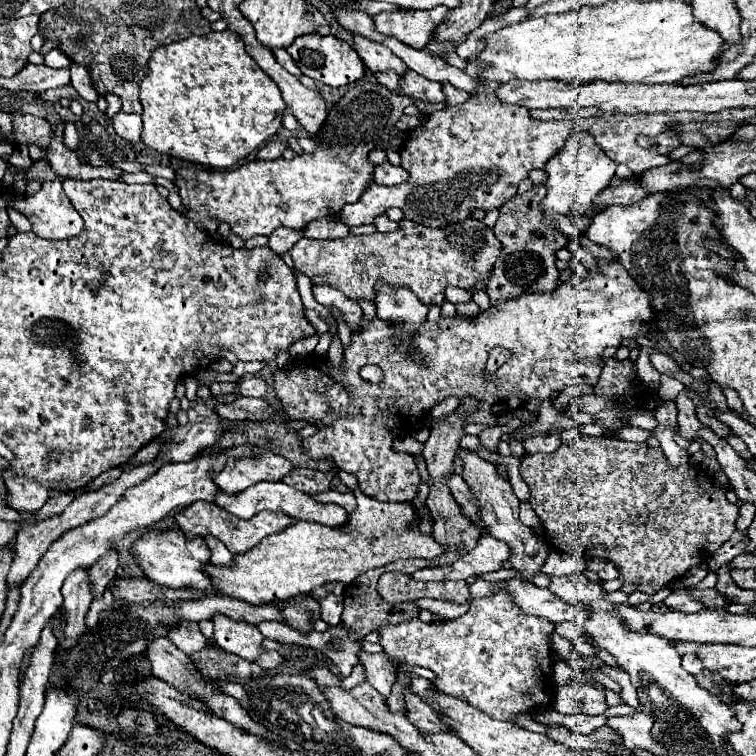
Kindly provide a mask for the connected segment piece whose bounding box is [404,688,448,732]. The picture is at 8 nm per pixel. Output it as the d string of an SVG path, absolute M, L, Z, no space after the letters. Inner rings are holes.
M404 688L404 698L406 698L406 714L410 722L416 724L422 732L448 730L436 716L436 712L432 712L432 708L424 700L420 700L416 694L412 694L408 688Z

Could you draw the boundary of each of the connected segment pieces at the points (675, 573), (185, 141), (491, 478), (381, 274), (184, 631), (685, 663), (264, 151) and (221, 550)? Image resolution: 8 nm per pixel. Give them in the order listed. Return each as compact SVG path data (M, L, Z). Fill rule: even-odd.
M586 436L586 440L582 440L582 442L562 444L552 454L528 454L528 456L524 456L524 460L520 464L520 476L530 488L530 506L534 508L538 520L544 524L544 534L546 534L548 542L558 552L582 556L586 560L590 560L590 558L610 560L620 570L622 578L626 578L626 580L634 578L636 574L640 574L642 582L640 582L638 588L650 596L654 595L654 592L658 592L664 584L682 578L690 568L702 564L708 554L716 552L726 540L730 540L730 536L734 534L734 522L738 518L738 506L730 504L728 498L726 498L726 490L732 488L730 484L728 486L720 486L702 466L696 468L692 464L682 464L682 466L674 468L674 466L668 464L668 460L666 460L662 450L650 448L646 442L626 442L626 440L616 440L616 438L592 438L592 436Z
M210 32L206 36L190 36L186 40L160 46L152 52L148 74L140 84L140 102L144 106L142 142L162 154L196 162L202 166L228 168L260 148L270 136L282 128L286 104L276 82L258 68L244 50L244 42L236 32Z
M460 450L460 458L464 460L464 470L462 470L462 478L466 480L466 484L470 486L472 494L478 498L480 502L480 518L486 524L486 530L490 536L506 542L512 548L512 566L514 570L520 572L522 578L532 578L534 574L540 572L544 560L550 554L550 546L544 538L538 538L532 534L532 528L524 526L518 518L518 504L520 500L514 496L512 486L508 480L500 478L496 474L496 466L492 462L482 460L478 454L470 452L470 450Z
M476 218L440 230L402 220L400 230L388 234L374 232L370 236L348 236L344 240L300 238L290 254L294 268L308 276L312 284L328 282L352 300L366 298L374 302L376 280L386 280L394 286L408 286L428 306L446 300L444 286L448 284L468 292L472 288L486 288L492 264L500 256L500 242L494 232Z
M183 621L176 628L172 628L172 632L168 632L168 638L172 640L172 644L182 650L184 654L192 656L194 652L207 648L209 641L200 632L196 623Z
M688 652L682 656L682 668L688 670L688 674L698 674L702 670L702 664L700 664L700 658L696 656L696 652Z
M272 140L266 146L262 146L258 150L258 158L260 160L276 160L282 156L282 152L288 148L288 142L280 142L280 140Z
M204 536L204 542L206 542L206 544L208 544L208 548L210 548L212 564L228 566L228 564L232 562L232 554L230 554L230 550L228 550L220 540L216 540L214 536Z

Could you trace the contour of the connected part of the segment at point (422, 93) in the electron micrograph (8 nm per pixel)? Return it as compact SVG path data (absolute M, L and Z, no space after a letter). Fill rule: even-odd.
M404 72L404 76L400 76L398 94L404 94L412 100L422 100L422 102L444 102L442 84L426 80L416 72Z

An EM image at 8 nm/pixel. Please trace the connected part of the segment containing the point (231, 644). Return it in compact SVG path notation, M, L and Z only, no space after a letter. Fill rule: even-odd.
M212 616L212 624L214 624L214 642L222 650L232 652L250 662L254 662L260 656L264 636L254 624L236 622L228 616Z

